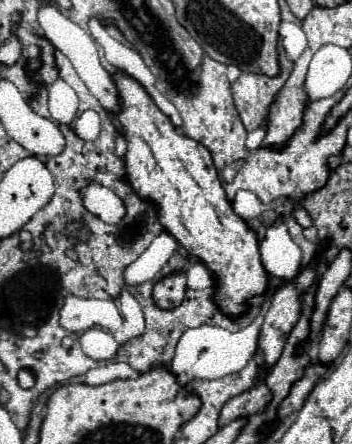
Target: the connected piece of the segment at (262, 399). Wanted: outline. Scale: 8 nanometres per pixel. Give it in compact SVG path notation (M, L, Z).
M255 385L249 391L233 397L231 401L225 403L225 407L219 415L219 425L225 427L235 419L263 413L267 409L267 405L271 403L271 399L273 399L273 393L267 385Z

